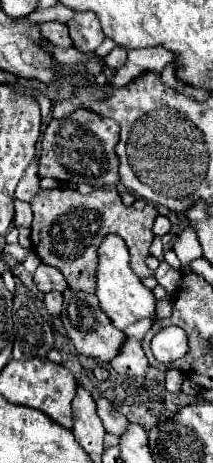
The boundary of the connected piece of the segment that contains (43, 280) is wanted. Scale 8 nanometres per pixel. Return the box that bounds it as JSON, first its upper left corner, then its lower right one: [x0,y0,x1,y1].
[34,264,68,292]

